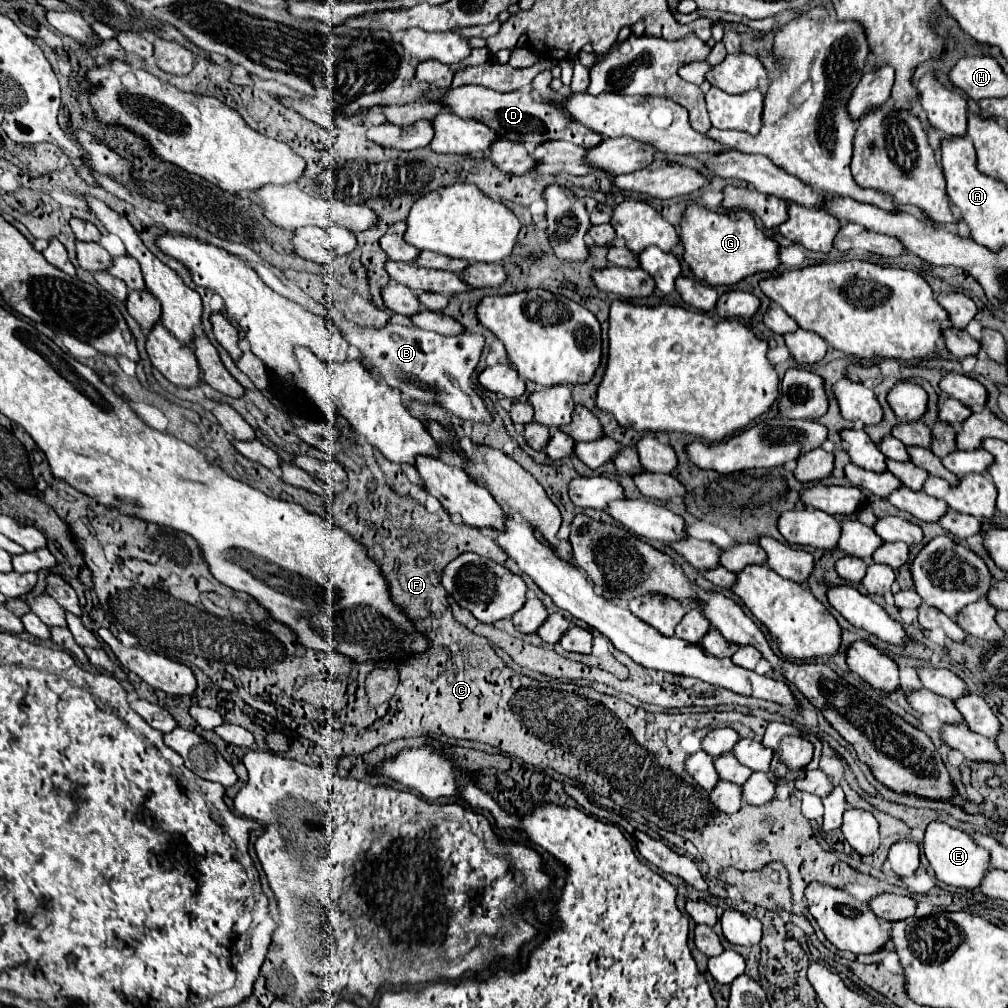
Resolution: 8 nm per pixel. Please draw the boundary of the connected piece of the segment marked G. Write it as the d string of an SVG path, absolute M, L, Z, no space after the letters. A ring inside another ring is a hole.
M700 204L686 206L680 220L680 244L684 246L682 258L692 274L710 286L732 286L754 272L774 272L780 264L778 244L744 210L712 212Z

